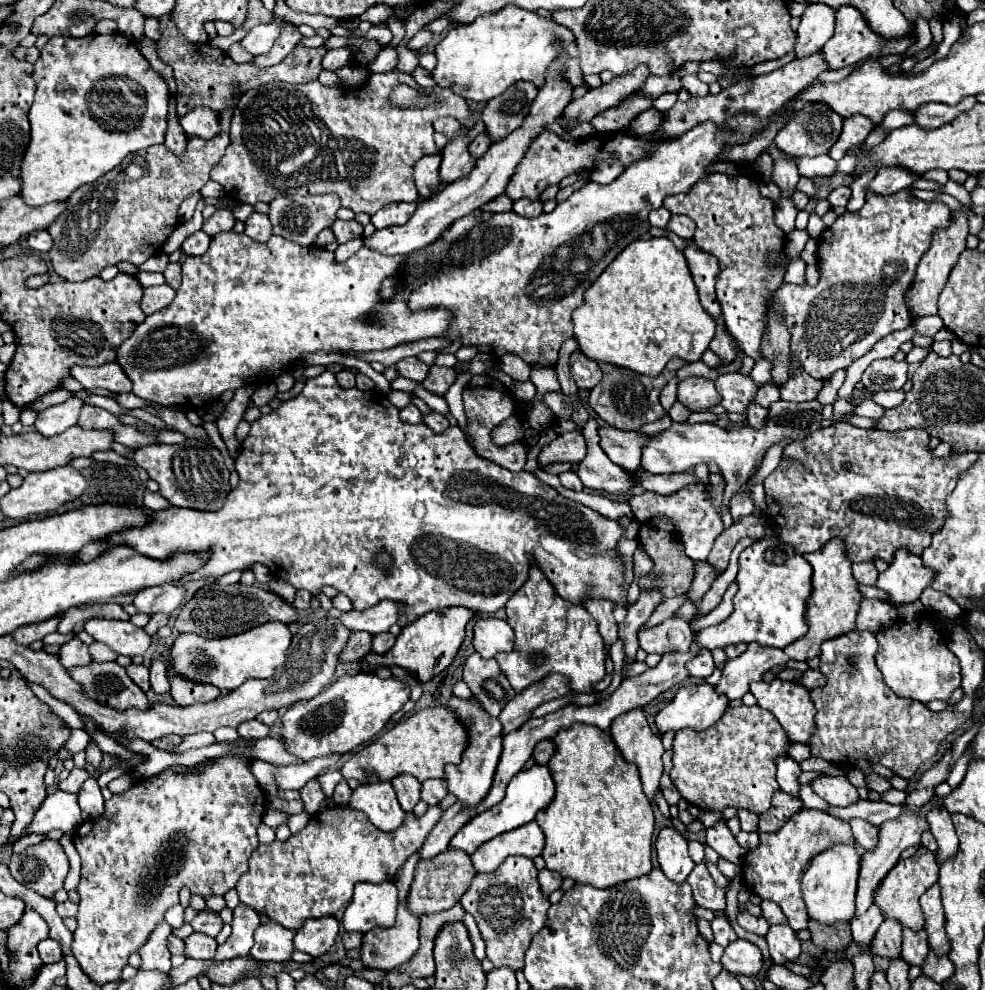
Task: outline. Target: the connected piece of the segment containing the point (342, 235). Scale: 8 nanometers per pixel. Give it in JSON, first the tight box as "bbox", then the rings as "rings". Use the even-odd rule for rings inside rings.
{"bbox":[330,219,362,245],"rings":[[[336,219],[330,229],[332,229],[332,233],[336,235],[336,243],[338,243],[338,245],[342,245],[342,243],[346,243],[346,241],[350,241],[350,239],[362,237],[362,225],[356,223],[354,219],[352,219],[352,221],[340,221],[340,219]]]}

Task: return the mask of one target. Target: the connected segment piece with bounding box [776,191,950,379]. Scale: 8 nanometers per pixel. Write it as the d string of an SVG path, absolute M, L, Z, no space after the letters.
M898 191L890 197L870 197L868 193L866 205L860 211L840 215L818 237L818 285L803 287L784 283L776 290L776 307L782 307L786 313L782 317L792 333L792 359L798 357L812 377L828 379L838 369L846 369L854 359L868 353L876 341L898 329L906 329L912 321L904 305L904 293L914 281L918 261L932 245L932 235L946 225L950 225L950 209L946 203L922 201L908 191Z

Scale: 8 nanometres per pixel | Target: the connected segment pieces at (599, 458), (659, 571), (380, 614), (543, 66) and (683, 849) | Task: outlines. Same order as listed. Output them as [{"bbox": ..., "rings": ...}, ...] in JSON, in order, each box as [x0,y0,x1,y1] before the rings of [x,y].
[{"bbox":[576,419,634,493],"rings":[[[588,419],[582,433],[584,433],[584,439],[588,445],[588,453],[578,463],[576,475],[582,479],[584,487],[600,489],[606,493],[626,493],[634,485],[634,481],[628,475],[628,471],[624,471],[622,467],[612,463],[606,457],[606,453],[600,449],[600,445],[598,445],[600,437],[598,437],[596,421]]]},{"bbox":[638,517,694,597],"rings":[[[652,517],[650,521],[640,523],[638,527],[638,541],[644,549],[644,553],[654,561],[654,567],[648,575],[640,577],[638,585],[640,591],[652,591],[652,589],[660,589],[664,597],[676,597],[688,591],[692,579],[694,579],[694,561],[684,553],[682,549],[682,541],[678,537],[678,531],[674,529],[672,521],[668,517]]]},{"bbox":[328,601,400,635],"rings":[[[380,601],[378,605],[366,609],[366,611],[348,611],[342,613],[338,609],[330,609],[328,617],[340,619],[342,625],[346,625],[346,629],[350,631],[366,631],[370,635],[378,635],[388,631],[396,621],[398,621],[398,611],[400,607],[392,601]]]},{"bbox":[432,5,584,101],"rings":[[[508,5],[500,13],[480,17],[470,25],[456,25],[450,29],[436,47],[438,65],[432,71],[432,77],[440,87],[452,89],[470,101],[488,101],[518,81],[530,81],[540,89],[544,85],[550,63],[558,57],[554,43],[566,45],[570,57],[564,71],[566,81],[572,87],[582,87],[584,73],[578,63],[574,33],[552,19],[538,17],[536,13],[518,9],[514,5]]]},{"bbox":[656,827,694,883],"rings":[[[672,827],[658,833],[656,855],[664,875],[676,883],[684,883],[694,869],[694,861],[688,855],[688,841]]]}]

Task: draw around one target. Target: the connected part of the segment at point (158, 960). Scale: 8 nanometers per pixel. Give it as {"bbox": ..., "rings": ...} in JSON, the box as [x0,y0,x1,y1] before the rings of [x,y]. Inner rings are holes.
{"bbox":[138,921,172,973],"rings":[[[160,921],[154,929],[154,933],[150,935],[150,941],[146,941],[142,945],[142,949],[138,951],[142,957],[142,965],[140,969],[152,969],[152,971],[160,971],[160,973],[168,973],[170,971],[170,951],[166,949],[166,937],[172,933],[172,927],[166,921]]]}

